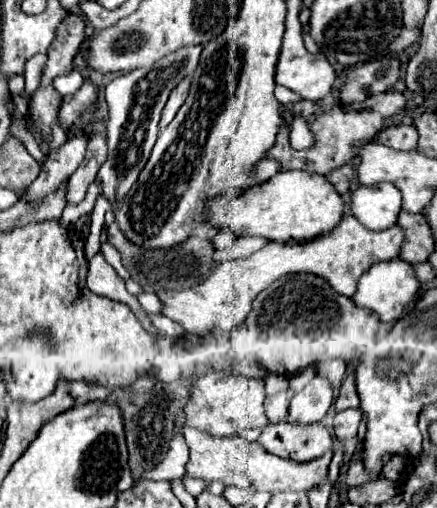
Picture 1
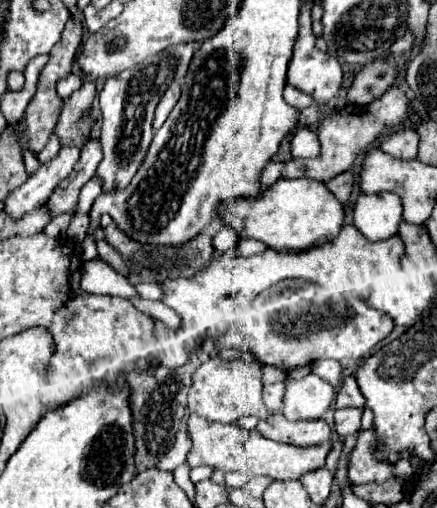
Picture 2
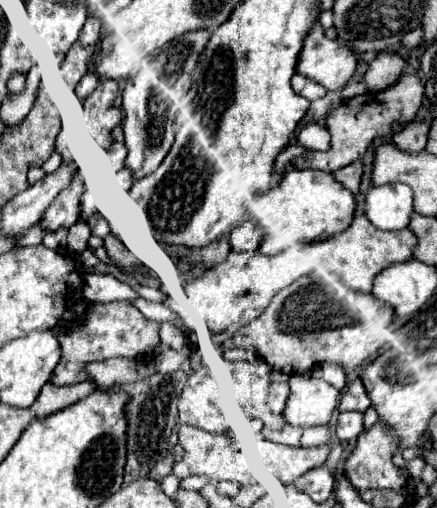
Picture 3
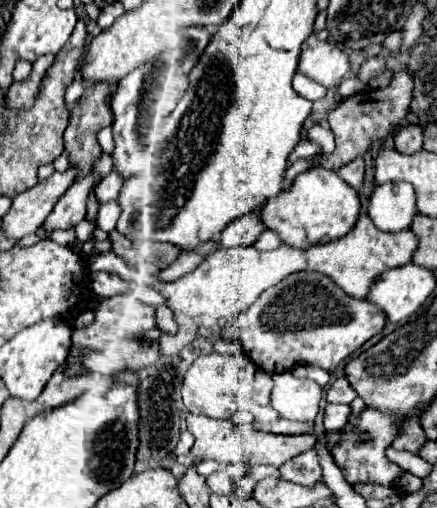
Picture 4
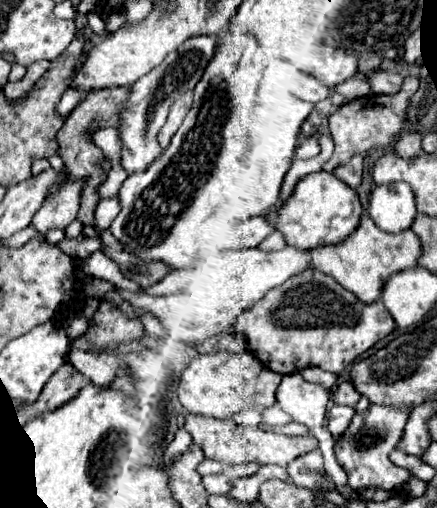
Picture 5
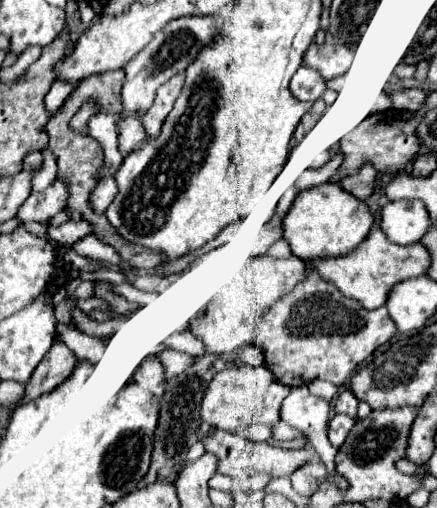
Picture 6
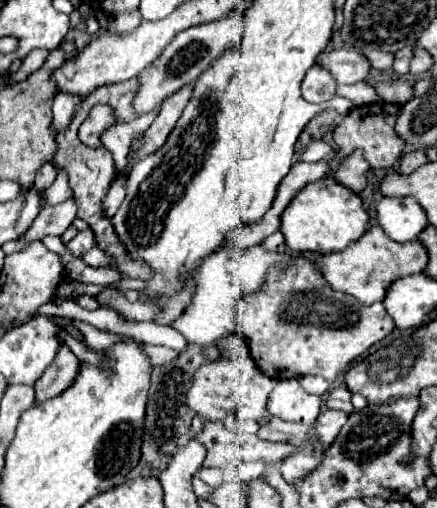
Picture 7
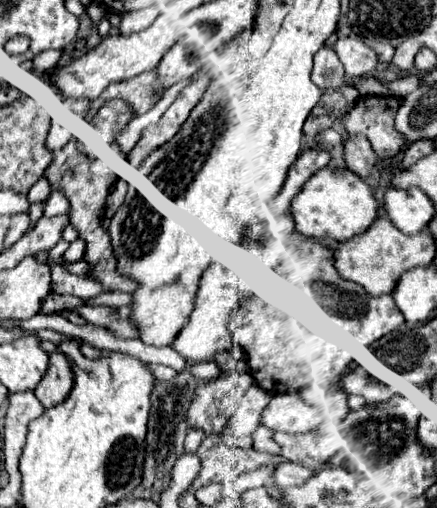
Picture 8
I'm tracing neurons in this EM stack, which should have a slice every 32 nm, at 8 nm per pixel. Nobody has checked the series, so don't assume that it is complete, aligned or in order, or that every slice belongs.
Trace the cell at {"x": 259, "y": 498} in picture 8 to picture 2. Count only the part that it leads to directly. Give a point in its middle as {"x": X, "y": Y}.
{"x": 288, "y": 500}

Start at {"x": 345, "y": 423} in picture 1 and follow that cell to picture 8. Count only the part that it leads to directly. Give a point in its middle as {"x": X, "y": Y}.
{"x": 310, "y": 449}

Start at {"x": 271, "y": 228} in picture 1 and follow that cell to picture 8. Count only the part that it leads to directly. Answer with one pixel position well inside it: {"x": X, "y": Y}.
{"x": 336, "y": 205}

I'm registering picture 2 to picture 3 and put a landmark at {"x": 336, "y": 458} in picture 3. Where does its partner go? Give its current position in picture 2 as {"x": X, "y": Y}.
{"x": 334, "y": 454}

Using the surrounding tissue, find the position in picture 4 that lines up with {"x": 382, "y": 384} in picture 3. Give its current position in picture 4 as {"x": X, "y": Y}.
{"x": 367, "y": 379}

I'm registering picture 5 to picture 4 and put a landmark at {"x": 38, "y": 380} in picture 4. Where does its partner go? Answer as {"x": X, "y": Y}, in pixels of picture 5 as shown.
{"x": 36, "y": 386}

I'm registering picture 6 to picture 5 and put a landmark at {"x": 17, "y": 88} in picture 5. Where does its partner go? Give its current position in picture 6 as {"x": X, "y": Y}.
{"x": 11, "y": 76}

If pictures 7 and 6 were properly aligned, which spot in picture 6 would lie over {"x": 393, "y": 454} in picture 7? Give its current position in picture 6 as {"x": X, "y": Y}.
{"x": 394, "y": 458}

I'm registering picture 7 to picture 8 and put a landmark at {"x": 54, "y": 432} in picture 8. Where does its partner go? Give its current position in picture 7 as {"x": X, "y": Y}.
{"x": 46, "y": 422}

